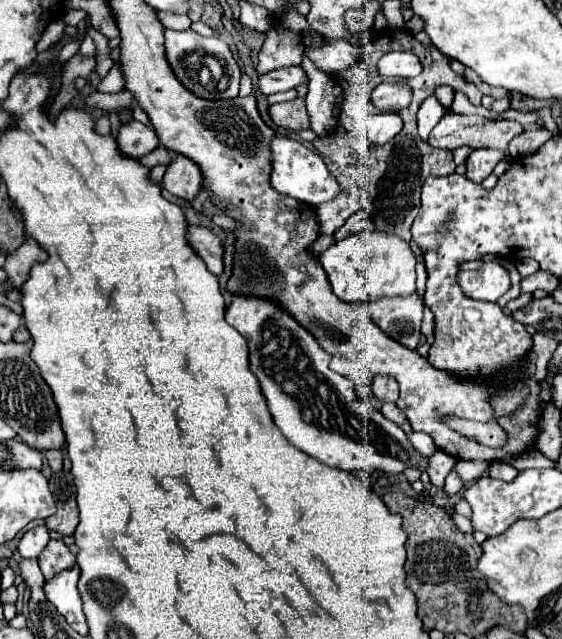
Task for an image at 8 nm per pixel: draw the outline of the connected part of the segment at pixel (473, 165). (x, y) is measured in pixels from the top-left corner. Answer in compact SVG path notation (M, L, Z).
M473 150L471 156L467 158L465 166L467 166L467 172L465 176L471 180L471 182L483 182L491 172L493 168L497 166L497 162L501 158L505 158L507 152L497 152L497 150Z

